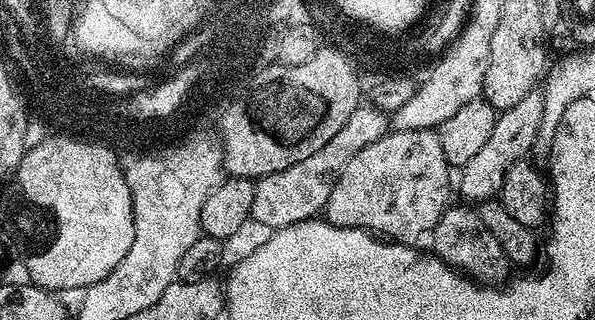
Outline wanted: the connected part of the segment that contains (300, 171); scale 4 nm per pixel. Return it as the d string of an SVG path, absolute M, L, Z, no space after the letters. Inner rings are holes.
M370 103L360 104L359 108L349 115L349 123L321 147L321 151L313 151L309 159L301 159L301 163L293 163L293 167L285 167L285 171L277 171L273 175L265 175L255 181L255 190L251 193L250 220L264 225L267 231L284 229L287 225L310 221L318 218L327 208L329 191L333 191L333 183L345 171L345 163L361 151L369 143L381 139L389 132L389 117Z

